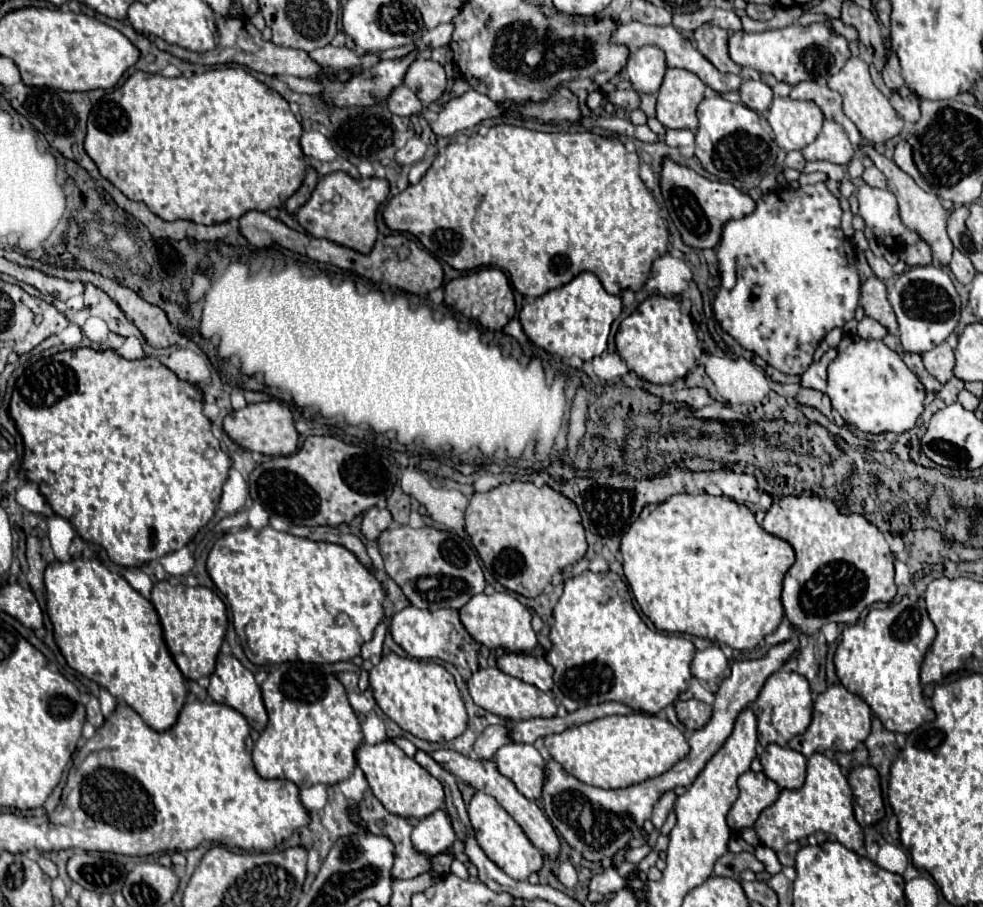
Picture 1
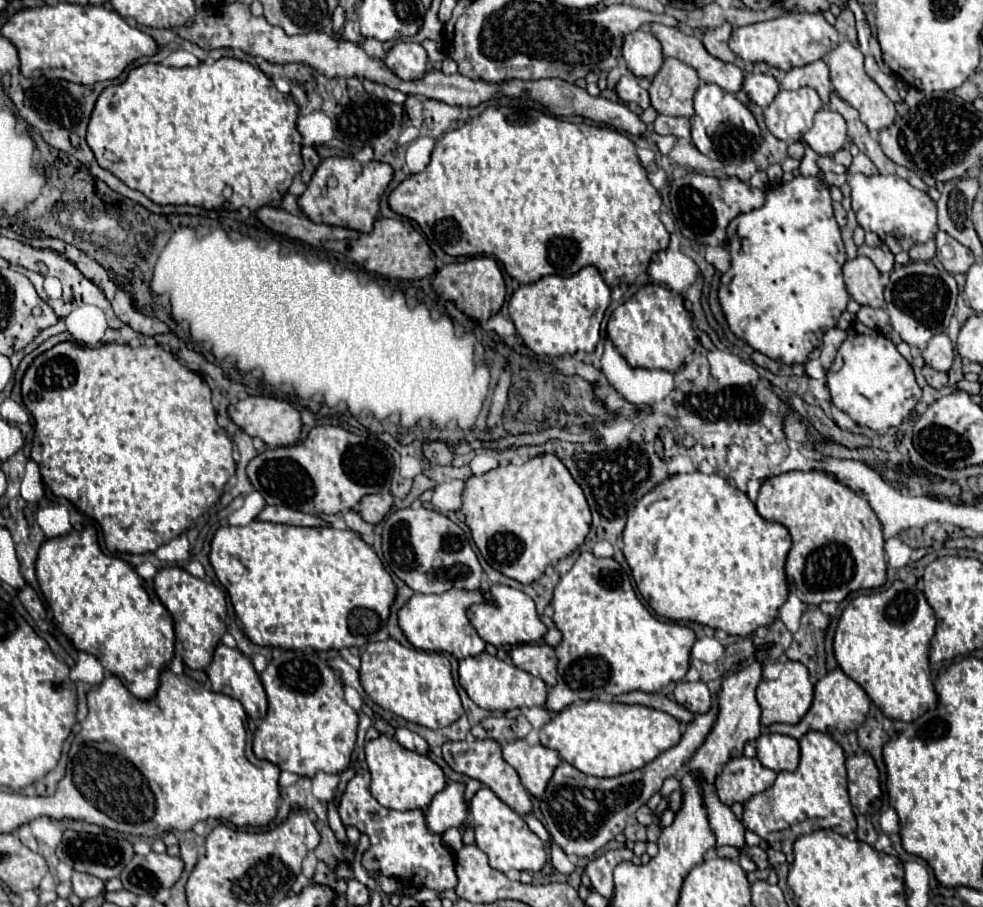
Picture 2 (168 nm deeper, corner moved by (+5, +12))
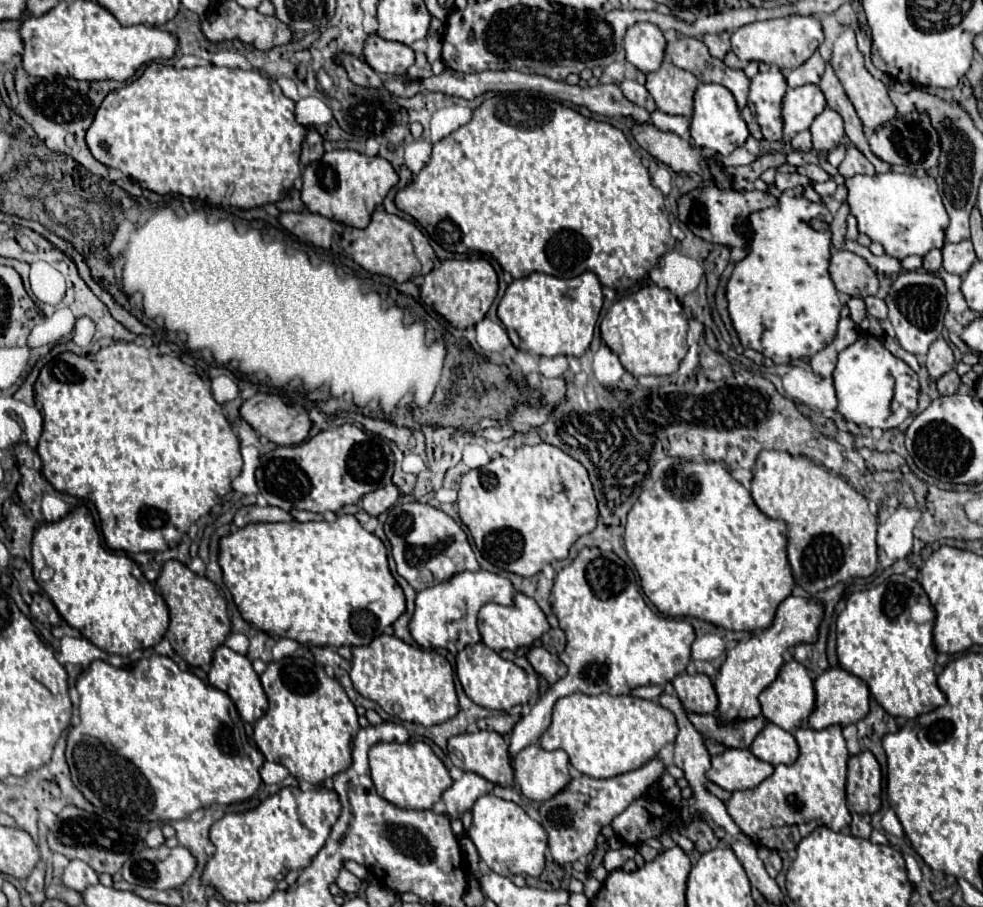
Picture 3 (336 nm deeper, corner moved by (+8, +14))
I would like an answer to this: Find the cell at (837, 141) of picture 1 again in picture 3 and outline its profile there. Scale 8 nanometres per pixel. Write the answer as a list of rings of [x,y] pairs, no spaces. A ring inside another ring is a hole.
[[[825,107],[825,111],[815,117],[811,125],[811,135],[813,135],[813,147],[817,151],[835,149],[845,137],[841,115],[835,113],[831,107]]]

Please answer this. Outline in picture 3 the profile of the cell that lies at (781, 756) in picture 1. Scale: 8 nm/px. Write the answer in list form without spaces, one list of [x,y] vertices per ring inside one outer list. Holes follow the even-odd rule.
[[[767,723],[755,741],[751,743],[751,753],[759,757],[761,761],[767,761],[771,765],[791,765],[799,757],[797,741],[791,733],[783,731],[775,723]]]

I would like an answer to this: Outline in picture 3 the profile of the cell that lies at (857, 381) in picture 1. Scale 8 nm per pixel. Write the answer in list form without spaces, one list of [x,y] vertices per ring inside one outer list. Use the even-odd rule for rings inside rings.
[[[861,333],[853,345],[839,353],[833,381],[839,399],[837,411],[847,421],[857,425],[867,425],[871,429],[893,429],[917,411],[919,381],[915,371],[905,361],[891,355],[883,343],[869,333]]]

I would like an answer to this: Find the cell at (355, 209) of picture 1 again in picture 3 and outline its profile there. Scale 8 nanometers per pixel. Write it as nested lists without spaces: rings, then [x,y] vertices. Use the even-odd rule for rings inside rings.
[[[335,149],[313,161],[303,171],[301,199],[311,213],[319,213],[349,227],[367,227],[371,213],[383,203],[385,195],[397,185],[399,175],[383,157],[367,157],[351,149]]]

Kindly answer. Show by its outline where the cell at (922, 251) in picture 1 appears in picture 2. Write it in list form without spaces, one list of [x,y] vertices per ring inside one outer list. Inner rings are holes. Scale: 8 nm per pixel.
[[[930,239],[930,241],[922,243],[922,245],[914,245],[914,247],[912,247],[908,253],[910,253],[910,257],[912,257],[912,259],[930,261],[930,259],[936,255],[936,245],[934,245],[934,241]]]

